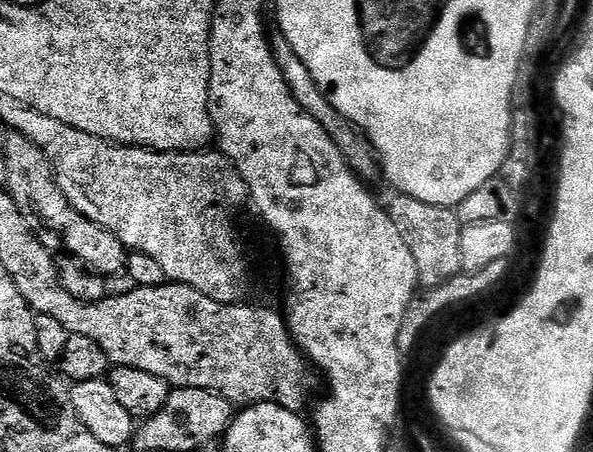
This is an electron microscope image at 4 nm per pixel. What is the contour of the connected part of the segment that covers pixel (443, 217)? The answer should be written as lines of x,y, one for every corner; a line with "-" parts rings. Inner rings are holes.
403,194
393,197
393,200
386,204
386,211
394,226
398,226
402,242
406,242
406,246
410,246
410,254
414,254
419,283
425,289
437,288
450,278
459,276
462,271
462,225
455,211
439,208

